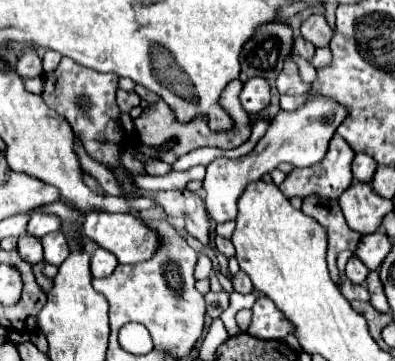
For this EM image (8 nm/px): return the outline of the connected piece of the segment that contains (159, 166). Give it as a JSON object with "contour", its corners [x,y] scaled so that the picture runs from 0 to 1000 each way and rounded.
{"contour":[[[405,443],[372,446],[367,452],[367,471],[375,485],[408,488],[430,476],[433,457]]]}

